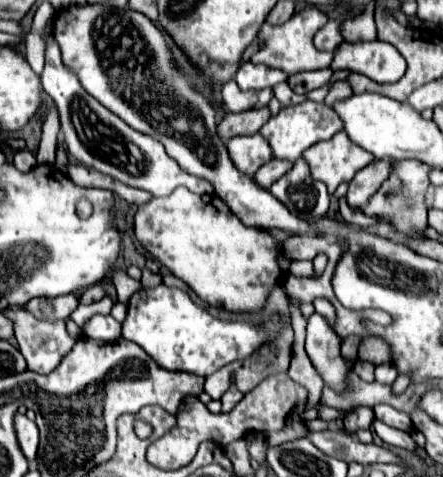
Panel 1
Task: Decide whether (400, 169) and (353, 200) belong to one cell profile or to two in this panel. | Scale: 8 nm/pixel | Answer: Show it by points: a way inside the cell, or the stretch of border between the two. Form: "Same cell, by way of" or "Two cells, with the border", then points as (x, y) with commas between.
Two cells, with the border (362, 209), (369, 201), (369, 198), (381, 187), (382, 181), (385, 181), (386, 177), (390, 174), (390, 159)

